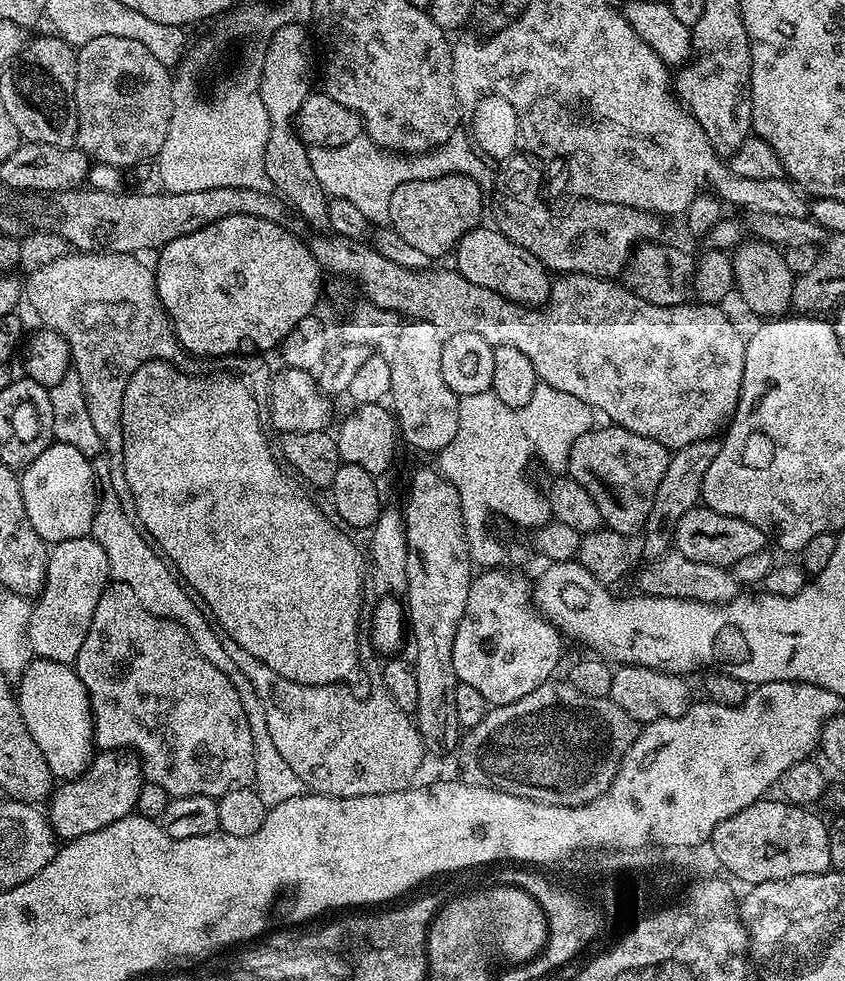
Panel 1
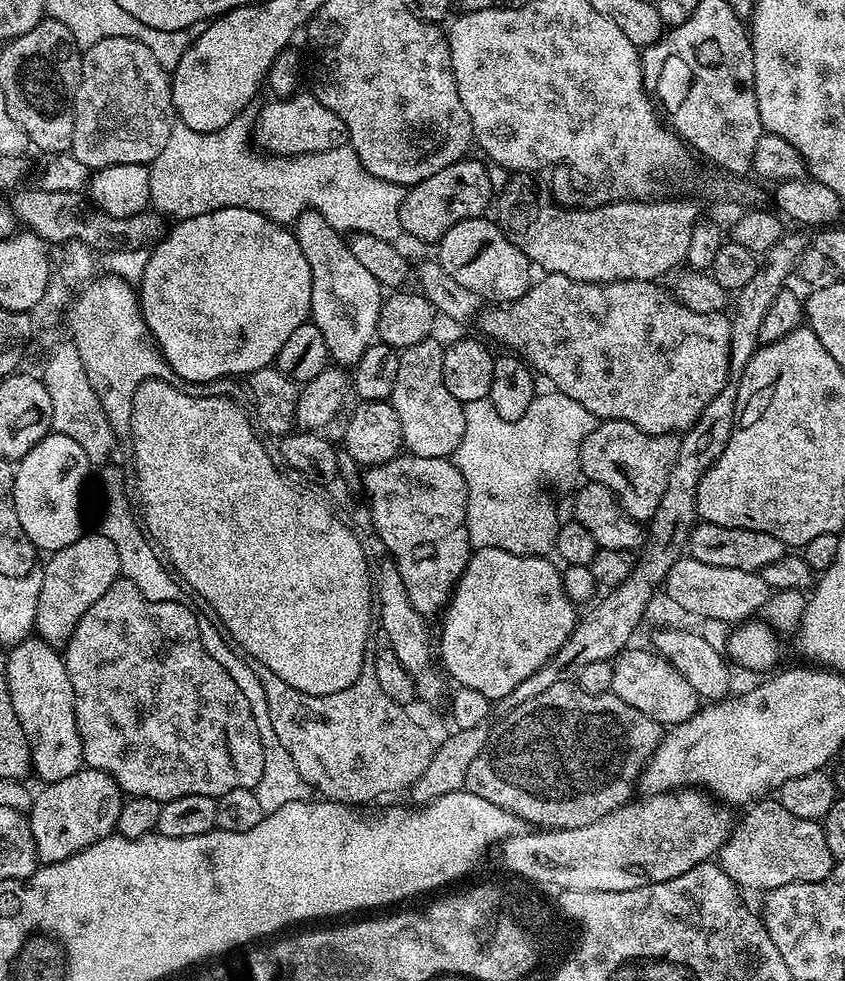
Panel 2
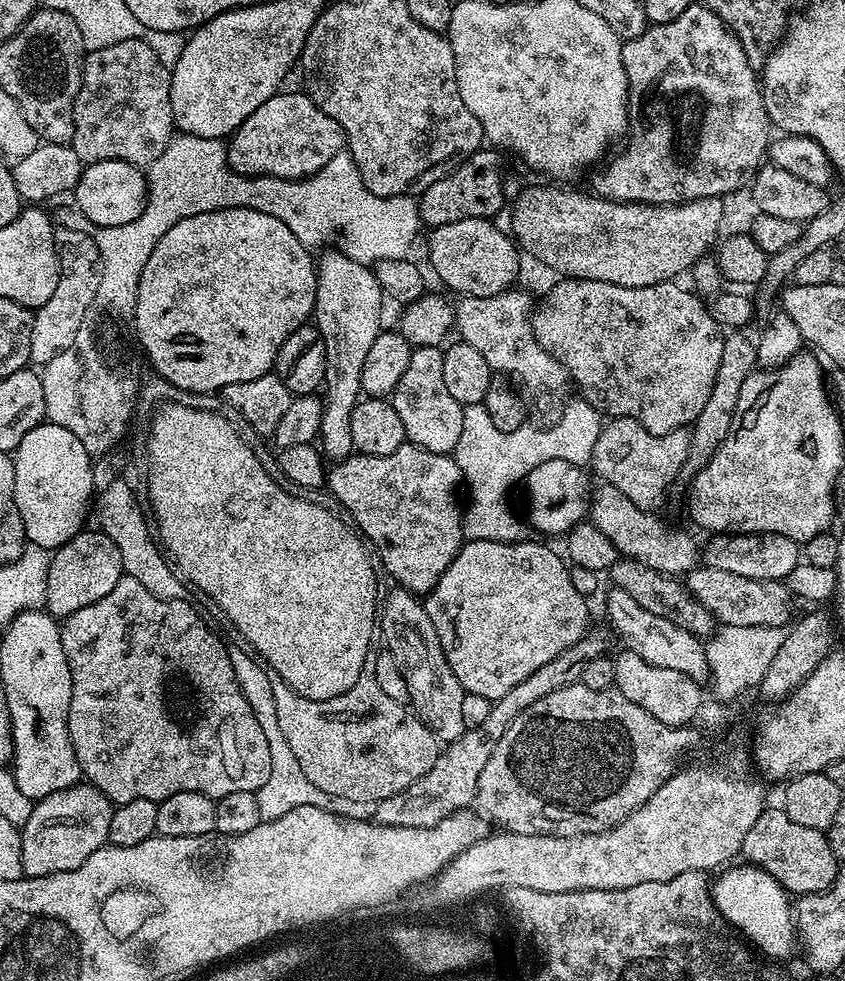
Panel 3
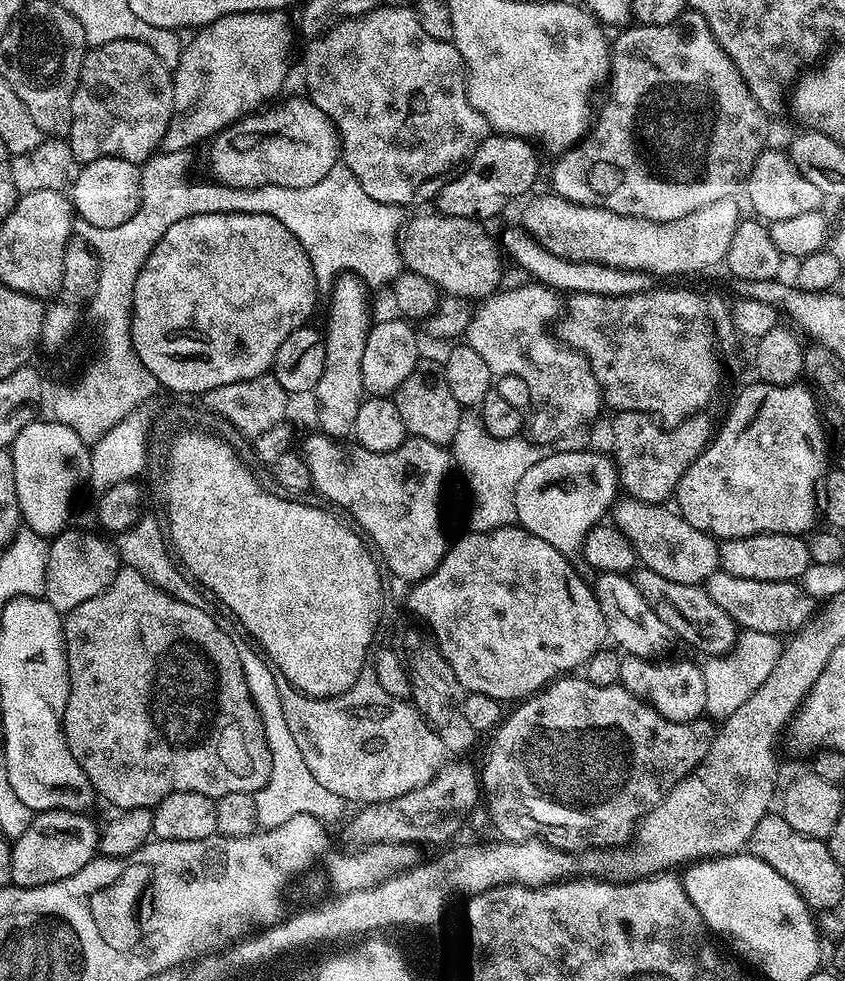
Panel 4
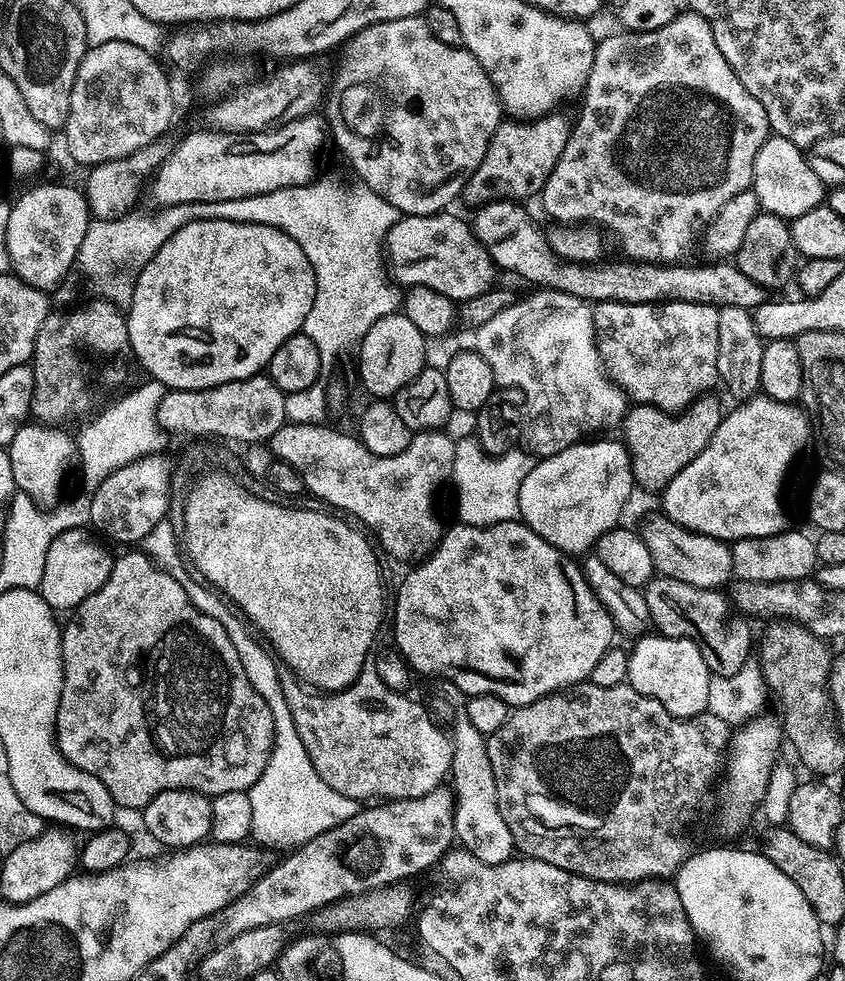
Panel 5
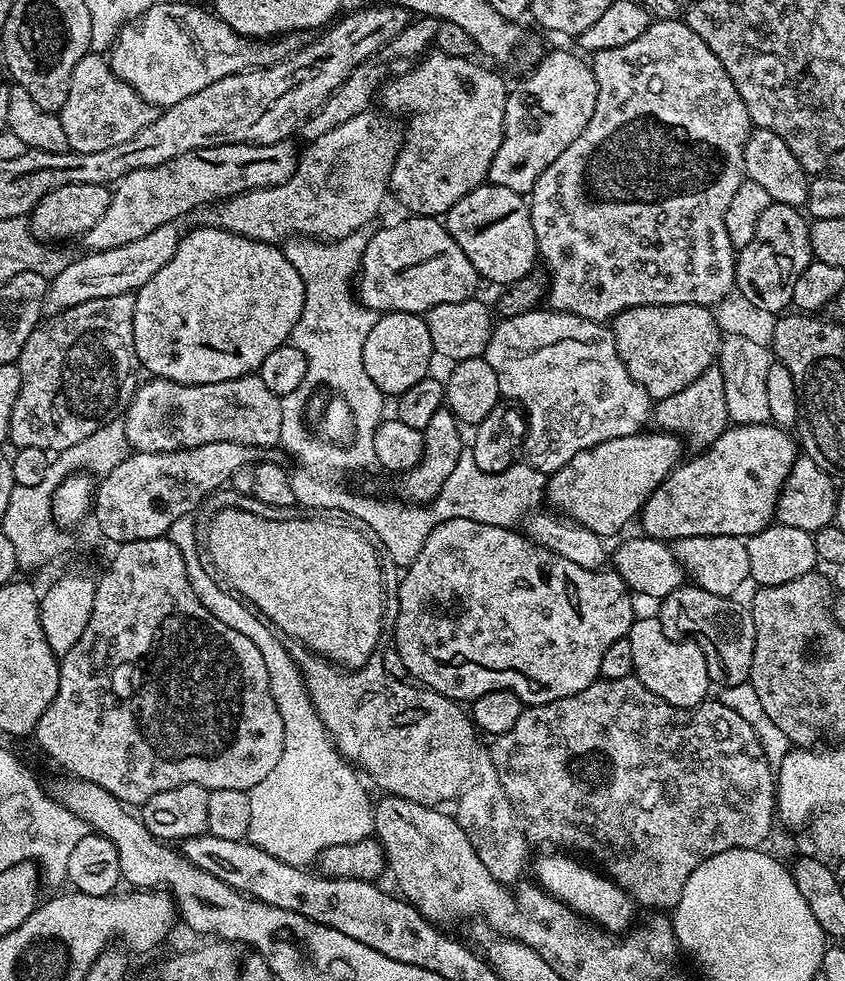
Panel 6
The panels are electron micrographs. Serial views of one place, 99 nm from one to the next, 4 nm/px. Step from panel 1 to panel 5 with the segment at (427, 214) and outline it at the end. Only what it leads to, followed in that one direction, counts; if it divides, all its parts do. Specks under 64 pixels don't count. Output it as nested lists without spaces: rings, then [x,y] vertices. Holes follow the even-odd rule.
[[[552,110],[527,122],[520,118],[505,119],[498,130],[494,130],[494,138],[490,138],[486,158],[482,158],[478,170],[470,174],[462,200],[471,206],[486,204],[489,200],[524,202],[527,196],[535,197],[543,190],[546,178],[550,178],[558,158],[562,158],[562,150],[566,150],[568,136],[572,132],[570,120],[558,113]]]

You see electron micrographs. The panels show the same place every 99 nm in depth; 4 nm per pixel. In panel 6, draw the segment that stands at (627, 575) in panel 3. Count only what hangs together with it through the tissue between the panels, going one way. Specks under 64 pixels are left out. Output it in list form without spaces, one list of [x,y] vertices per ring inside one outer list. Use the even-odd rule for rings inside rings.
[[[685,583],[678,590],[666,594],[664,599],[659,601],[658,619],[662,622],[662,630],[666,630],[666,638],[671,640],[690,639],[700,649],[706,658],[706,670],[708,671],[709,681],[713,685],[718,684],[721,689],[726,687],[738,686],[739,684],[749,683],[752,674],[752,659],[754,658],[754,618],[747,607],[735,604],[735,599],[710,594],[710,590],[697,588],[695,584]]]

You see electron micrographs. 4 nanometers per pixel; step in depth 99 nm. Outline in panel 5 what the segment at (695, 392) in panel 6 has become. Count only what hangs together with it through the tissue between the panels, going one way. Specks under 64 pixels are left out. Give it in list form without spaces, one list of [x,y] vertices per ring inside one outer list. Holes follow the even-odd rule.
[[[703,394],[687,408],[675,412],[663,412],[660,408],[655,408],[649,404],[636,404],[629,407],[627,416],[624,417],[622,425],[623,443],[628,445],[628,452],[632,455],[632,470],[634,480],[648,492],[659,493],[714,438],[714,430],[726,415],[725,409],[720,409],[720,400],[716,394]]]

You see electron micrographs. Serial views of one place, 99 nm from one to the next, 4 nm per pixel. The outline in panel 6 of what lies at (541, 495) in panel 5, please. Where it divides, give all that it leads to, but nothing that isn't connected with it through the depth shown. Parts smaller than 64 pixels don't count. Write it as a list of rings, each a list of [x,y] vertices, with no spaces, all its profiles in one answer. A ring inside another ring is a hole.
[[[641,430],[633,436],[610,438],[610,442],[602,442],[590,450],[582,450],[566,462],[557,472],[551,473],[546,480],[546,500],[552,503],[553,509],[559,510],[567,519],[592,530],[594,534],[609,538],[620,532],[628,524],[628,519],[635,517],[644,507],[644,501],[666,479],[677,464],[681,463],[680,448],[682,441],[671,432],[659,430]]]

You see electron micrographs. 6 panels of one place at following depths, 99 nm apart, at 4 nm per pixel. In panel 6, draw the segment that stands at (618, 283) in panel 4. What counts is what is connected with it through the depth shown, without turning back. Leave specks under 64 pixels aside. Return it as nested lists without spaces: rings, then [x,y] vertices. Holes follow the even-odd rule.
[[[485,182],[470,194],[466,194],[466,198],[454,202],[452,209],[446,213],[446,227],[454,242],[462,246],[466,258],[470,258],[474,270],[485,281],[493,280],[496,284],[502,284],[501,286],[509,286],[537,267],[536,235],[529,201],[521,193],[506,190],[506,186],[494,186]]]

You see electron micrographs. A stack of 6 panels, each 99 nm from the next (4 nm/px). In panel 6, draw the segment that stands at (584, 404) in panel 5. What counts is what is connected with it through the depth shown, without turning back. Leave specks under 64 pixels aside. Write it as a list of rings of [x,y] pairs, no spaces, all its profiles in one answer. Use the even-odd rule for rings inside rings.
[[[533,310],[514,317],[506,317],[493,327],[492,337],[486,346],[483,358],[486,362],[490,362],[490,370],[494,370],[494,374],[498,374],[501,397],[515,402],[522,409],[528,422],[528,434],[524,437],[522,456],[531,468],[536,468],[542,473],[557,472],[562,466],[566,466],[566,462],[570,462],[570,458],[574,458],[574,454],[578,454],[582,450],[590,450],[602,442],[610,442],[610,438],[633,436],[635,432],[641,431],[647,425],[644,423],[649,423],[654,401],[646,394],[646,390],[642,390],[642,386],[638,386],[638,382],[634,382],[634,378],[630,378],[626,366],[622,366],[622,358],[618,358],[612,329],[601,321],[587,320],[586,318],[578,318],[569,312],[553,312],[551,310]]]

